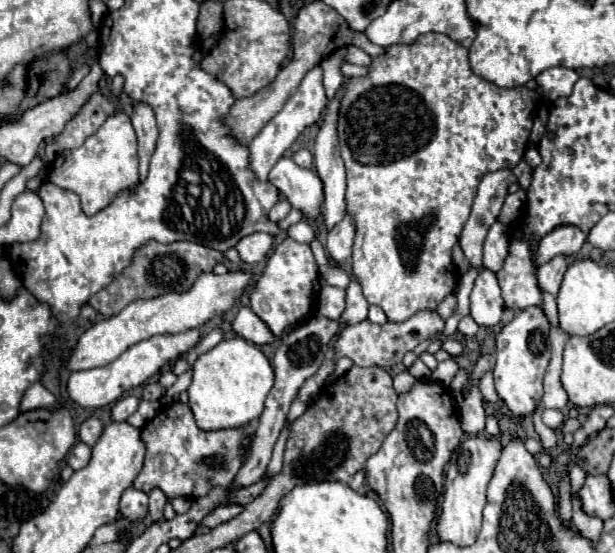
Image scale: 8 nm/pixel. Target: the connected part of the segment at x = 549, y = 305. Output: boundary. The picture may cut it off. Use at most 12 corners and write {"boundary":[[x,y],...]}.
{"boundary":[[543,293],[543,309],[553,325],[557,321],[557,305],[555,297]]}

